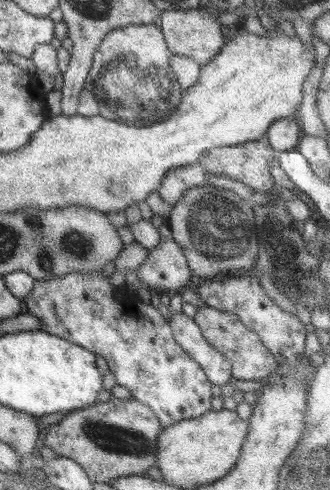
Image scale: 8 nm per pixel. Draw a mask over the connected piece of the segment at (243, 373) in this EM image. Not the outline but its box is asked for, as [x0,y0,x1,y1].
[193,306,279,382]

